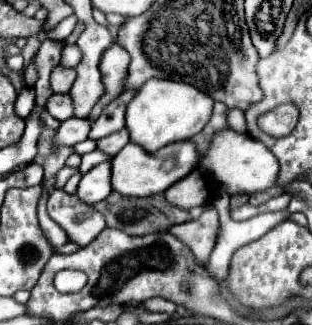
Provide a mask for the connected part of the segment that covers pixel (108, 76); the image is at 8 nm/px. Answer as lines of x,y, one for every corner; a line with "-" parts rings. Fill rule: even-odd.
113,43
113,45
103,53
101,63
99,63
99,71
101,71
101,79
103,79
103,85
105,85
105,89
107,89
107,95
103,95
103,97
95,103
95,107
91,109
91,113
89,113
89,121
91,121
91,123
101,115
103,107
123,91
121,85
123,85
123,79
125,79
125,75
127,75
127,65
129,65
129,55
127,55
127,51
125,51
123,47
119,47
117,43

